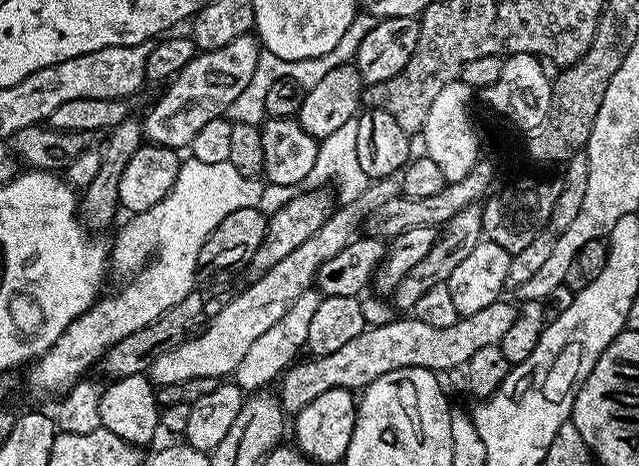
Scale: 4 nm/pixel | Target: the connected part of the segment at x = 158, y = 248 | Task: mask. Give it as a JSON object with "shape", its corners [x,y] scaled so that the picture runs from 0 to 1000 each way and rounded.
{"shape":[[[297,335],[285,343],[283,365],[277,378],[277,388],[268,401],[268,410],[243,444],[236,444],[222,457],[210,457],[200,468],[202,476],[183,500],[183,519],[174,526],[174,569],[189,586],[202,586],[207,577],[214,577],[239,543],[239,560],[233,560],[214,586],[210,603],[202,603],[178,637],[160,635],[147,652],[146,661],[136,665],[130,676],[124,676],[103,702],[102,717],[94,723],[86,738],[78,745],[67,764],[58,768],[50,781],[45,800],[45,835],[52,843],[59,843],[64,852],[94,854],[108,841],[122,815],[135,807],[133,800],[146,781],[156,777],[163,768],[164,755],[186,727],[199,727],[218,702],[230,702],[255,667],[261,667],[277,646],[304,627],[302,603],[310,601],[308,567],[311,564],[311,539],[318,539],[318,521],[362,461],[362,453],[380,453],[380,444],[402,444],[408,438],[408,410],[412,397],[407,386],[394,380],[374,376],[368,358],[362,358],[358,343],[349,350],[311,350],[311,341]]]}

